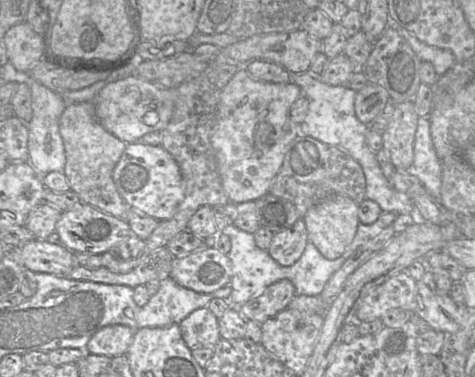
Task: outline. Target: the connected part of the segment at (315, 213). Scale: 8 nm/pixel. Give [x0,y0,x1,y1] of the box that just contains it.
[303,196,359,260]

